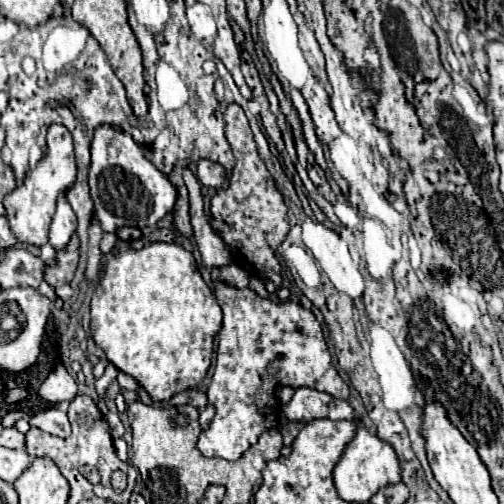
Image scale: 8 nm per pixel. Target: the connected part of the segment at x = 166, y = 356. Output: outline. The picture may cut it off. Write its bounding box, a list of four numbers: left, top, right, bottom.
[90,242,222,402]

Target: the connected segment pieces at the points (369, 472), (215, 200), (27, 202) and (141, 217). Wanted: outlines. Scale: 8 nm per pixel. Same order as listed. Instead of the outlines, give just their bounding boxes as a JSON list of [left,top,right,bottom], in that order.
[[334,426,402,502],[210,104,290,286],[4,124,76,246],[90,126,178,232]]

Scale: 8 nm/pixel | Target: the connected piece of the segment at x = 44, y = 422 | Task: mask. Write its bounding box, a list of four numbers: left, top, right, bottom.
[30,408,70,438]

